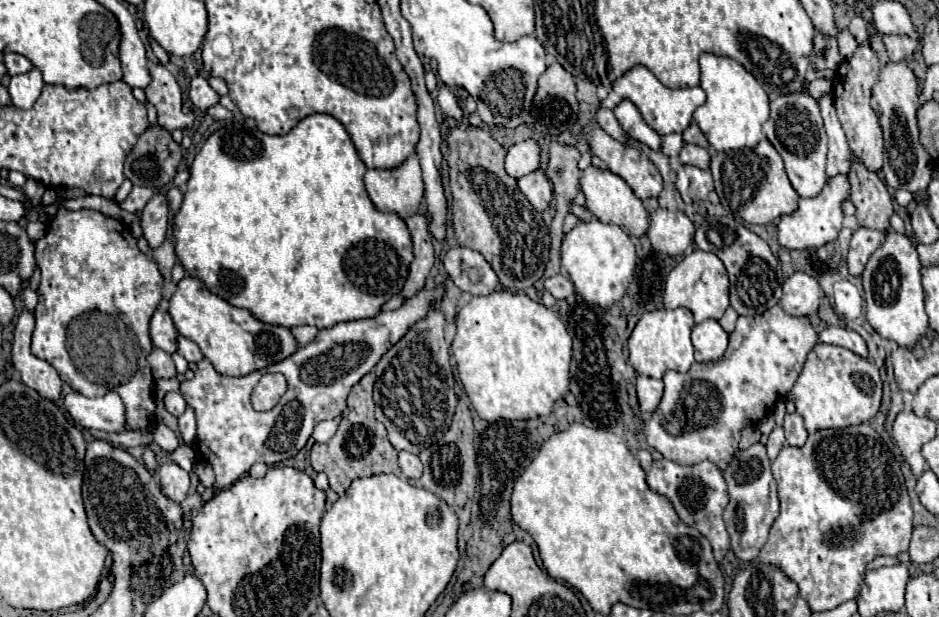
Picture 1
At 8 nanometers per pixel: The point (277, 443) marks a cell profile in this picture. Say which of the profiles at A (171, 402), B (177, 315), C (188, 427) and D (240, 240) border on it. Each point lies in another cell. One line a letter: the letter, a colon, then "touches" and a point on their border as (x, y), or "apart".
A: touches (183, 398)
B: touches (252, 370)
C: touches (195, 421)
D: touches (351, 320)

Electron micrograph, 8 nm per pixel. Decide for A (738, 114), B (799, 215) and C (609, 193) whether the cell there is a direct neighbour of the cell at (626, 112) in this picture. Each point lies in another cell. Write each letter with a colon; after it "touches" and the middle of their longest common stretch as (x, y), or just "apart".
A: apart
B: apart
C: apart

